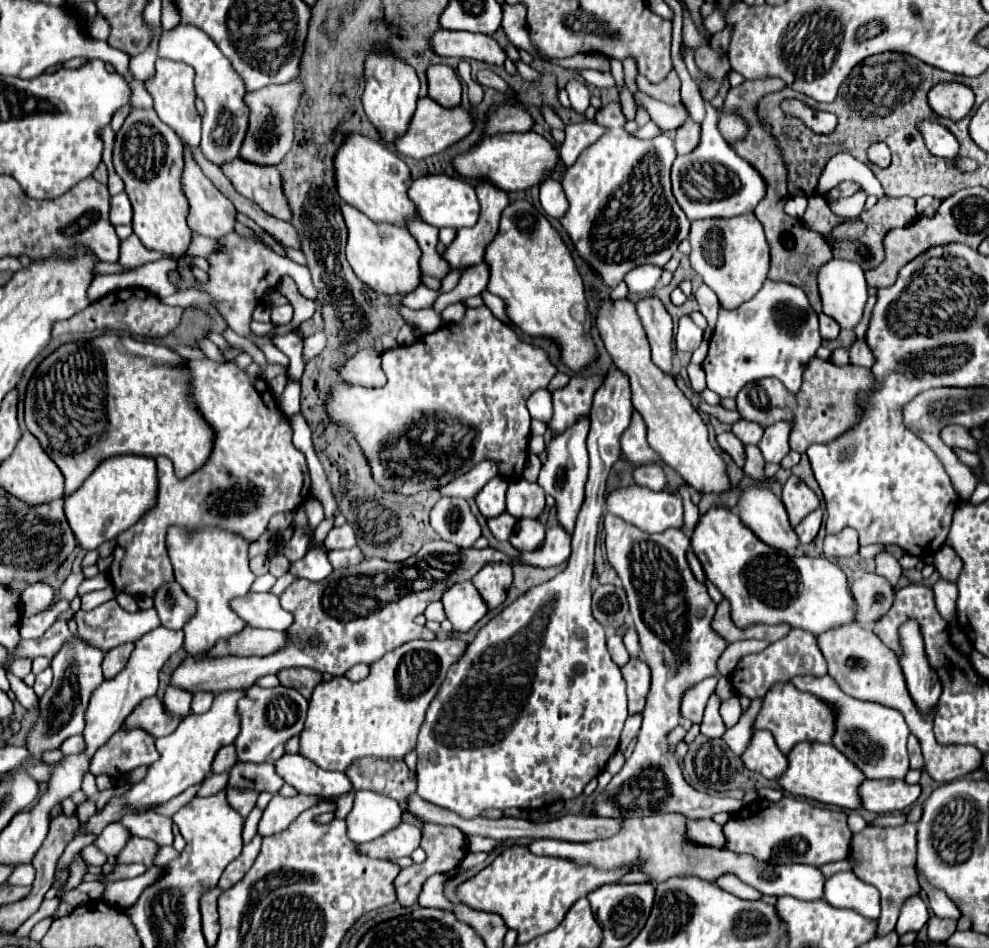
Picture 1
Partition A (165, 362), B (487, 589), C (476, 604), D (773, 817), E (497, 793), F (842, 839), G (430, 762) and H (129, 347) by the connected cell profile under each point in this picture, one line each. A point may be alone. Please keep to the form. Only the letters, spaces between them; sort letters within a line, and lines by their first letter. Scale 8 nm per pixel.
A H
B
C
D F
E G

